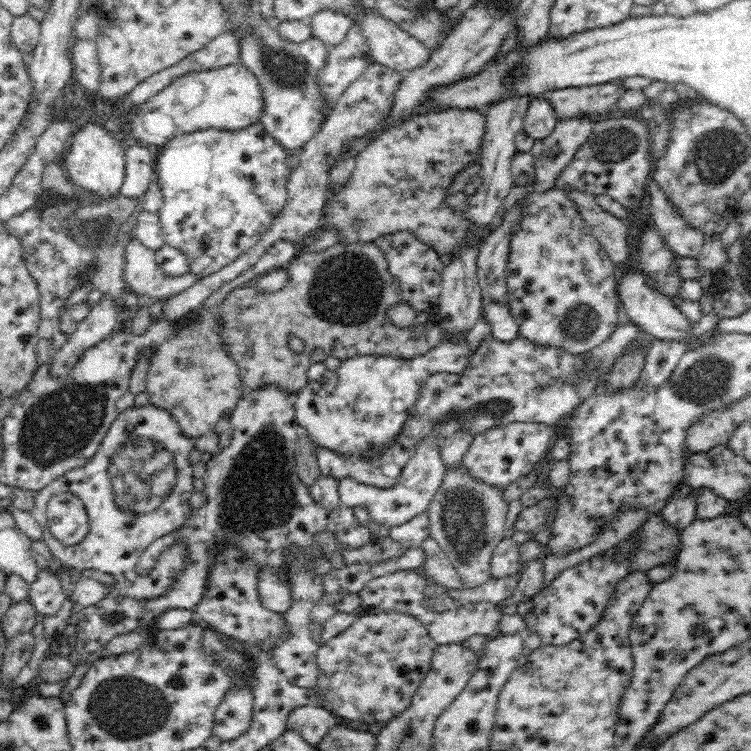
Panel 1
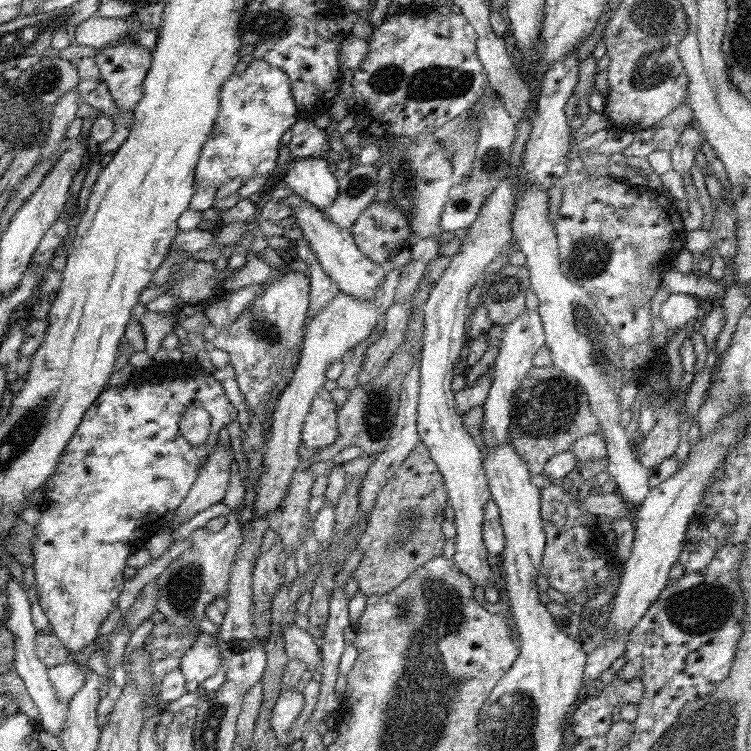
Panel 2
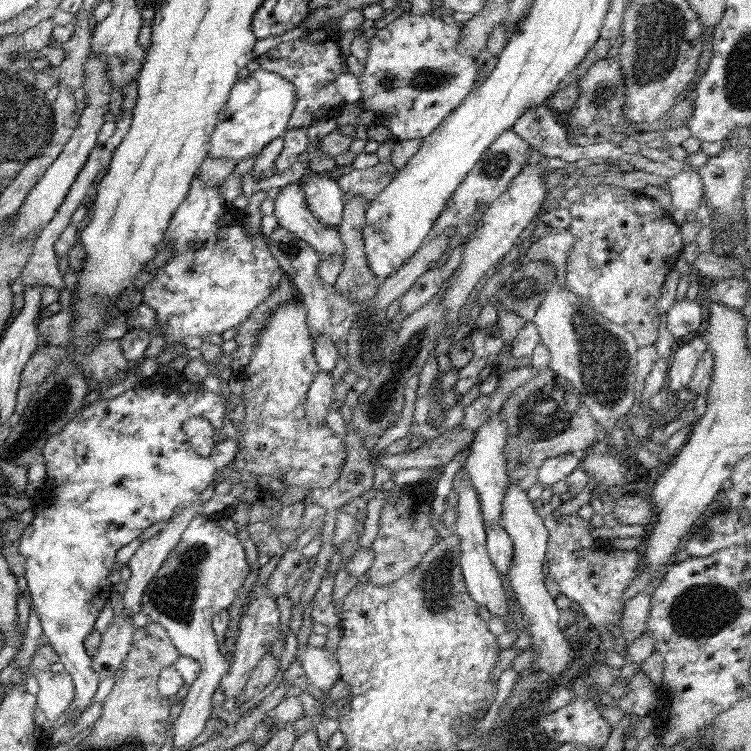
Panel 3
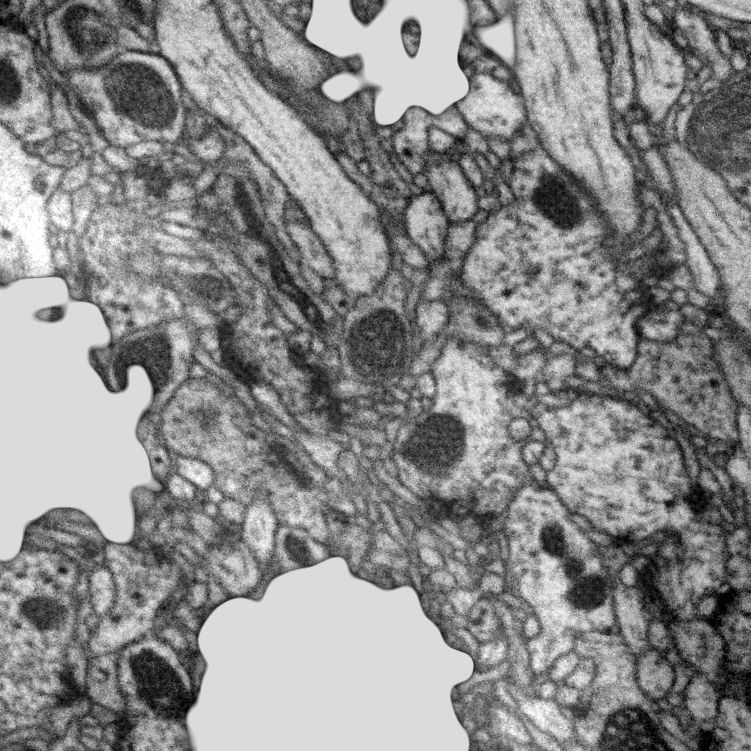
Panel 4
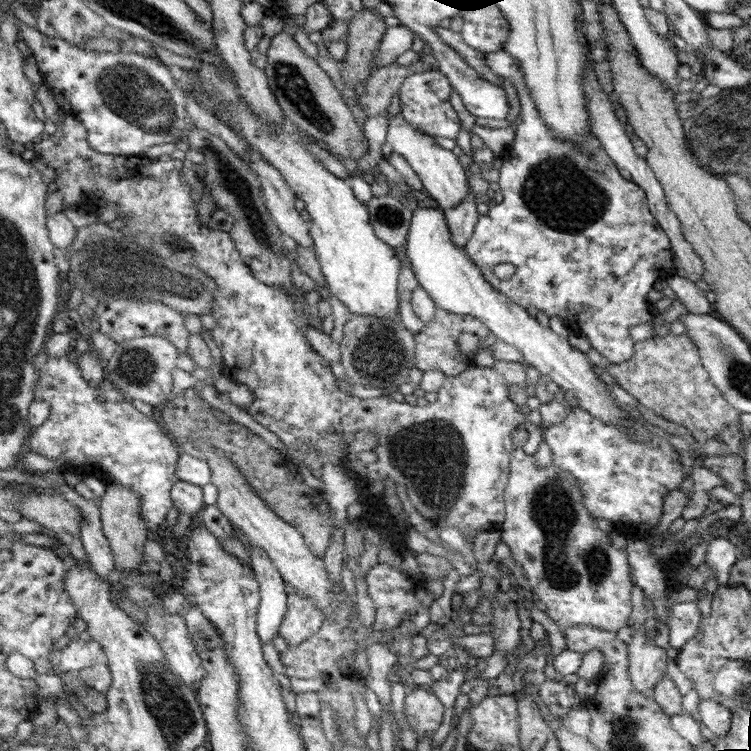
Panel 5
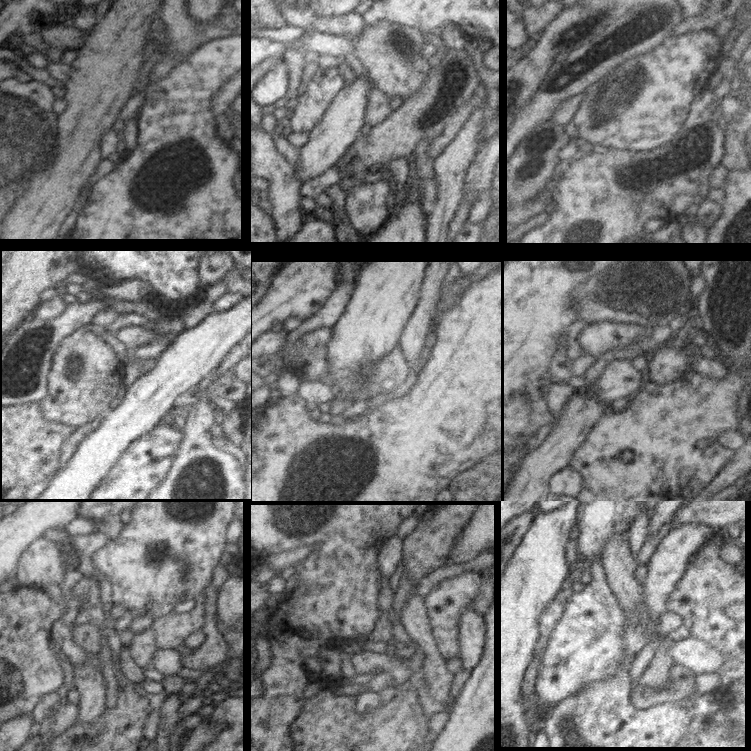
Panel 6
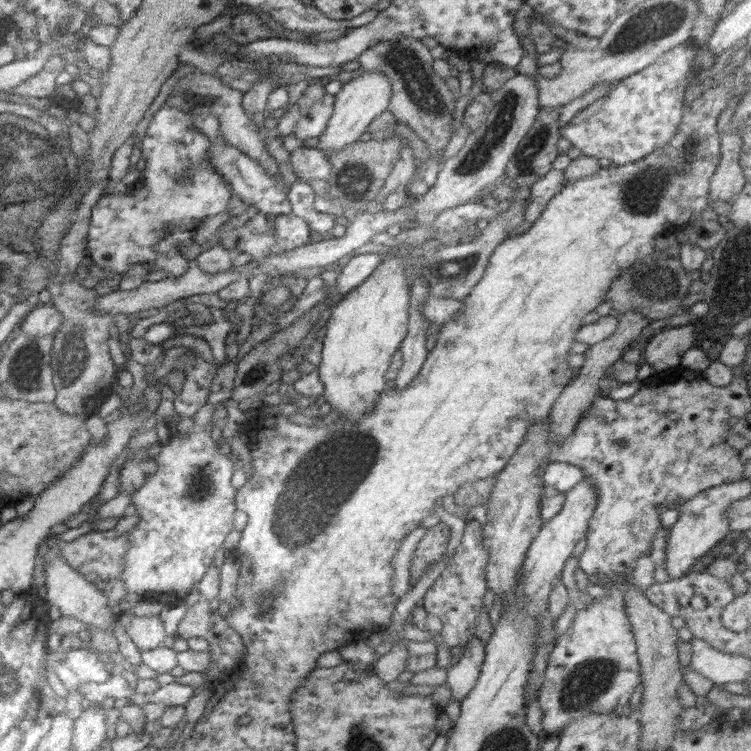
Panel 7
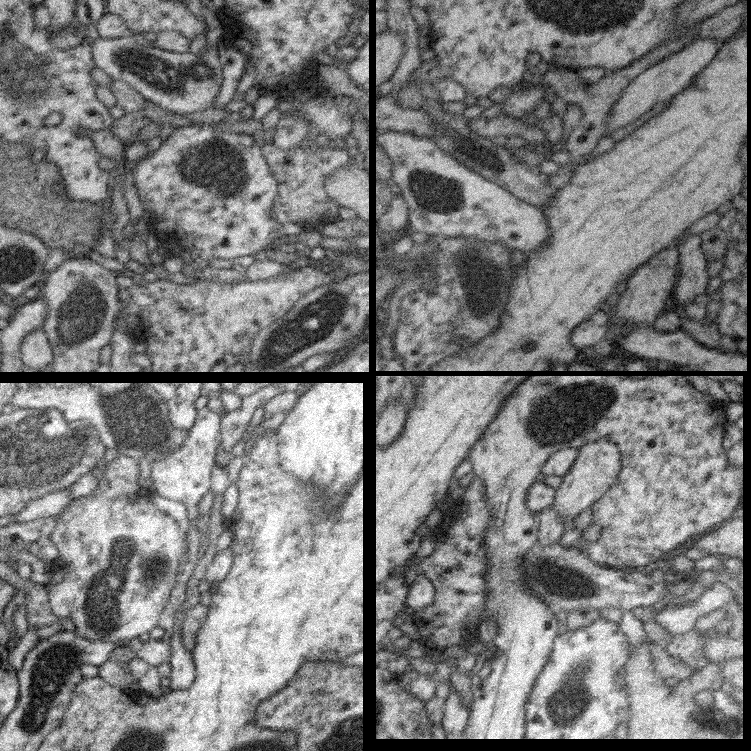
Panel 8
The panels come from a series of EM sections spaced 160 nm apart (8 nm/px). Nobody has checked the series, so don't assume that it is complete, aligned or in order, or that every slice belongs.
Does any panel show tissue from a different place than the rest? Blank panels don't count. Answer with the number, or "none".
1

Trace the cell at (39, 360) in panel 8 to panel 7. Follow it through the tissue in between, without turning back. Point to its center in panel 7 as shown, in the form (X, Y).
(41, 321)

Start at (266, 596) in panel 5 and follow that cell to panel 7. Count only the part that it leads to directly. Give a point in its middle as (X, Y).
(462, 678)

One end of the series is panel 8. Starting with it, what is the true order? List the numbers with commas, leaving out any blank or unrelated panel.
8, 7, 6, 5, 4, 3, 2

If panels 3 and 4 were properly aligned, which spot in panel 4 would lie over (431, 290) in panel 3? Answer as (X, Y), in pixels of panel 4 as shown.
(319, 290)

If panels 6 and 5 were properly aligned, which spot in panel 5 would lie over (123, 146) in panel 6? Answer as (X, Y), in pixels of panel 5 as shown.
(617, 158)

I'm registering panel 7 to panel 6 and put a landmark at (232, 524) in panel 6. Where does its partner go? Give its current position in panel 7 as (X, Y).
(240, 523)

